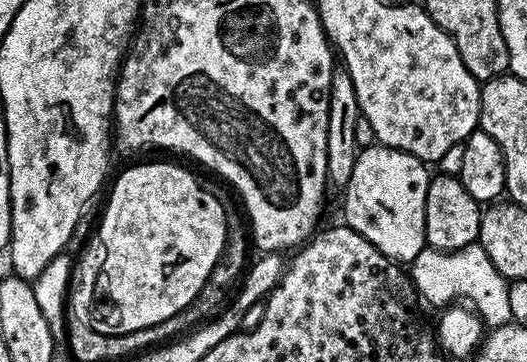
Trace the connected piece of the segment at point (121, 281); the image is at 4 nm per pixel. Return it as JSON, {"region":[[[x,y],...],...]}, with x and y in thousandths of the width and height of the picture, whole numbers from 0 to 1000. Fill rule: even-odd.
{"region":[[[271,448],[245,461],[220,497],[184,655],[199,680],[192,768],[197,782],[203,776],[211,848],[205,867],[182,876],[176,898],[194,923],[243,923],[321,884],[321,873],[349,856],[378,815],[381,796],[395,787],[412,707],[419,707],[431,622],[421,555],[406,547],[351,461],[324,448]]]}

